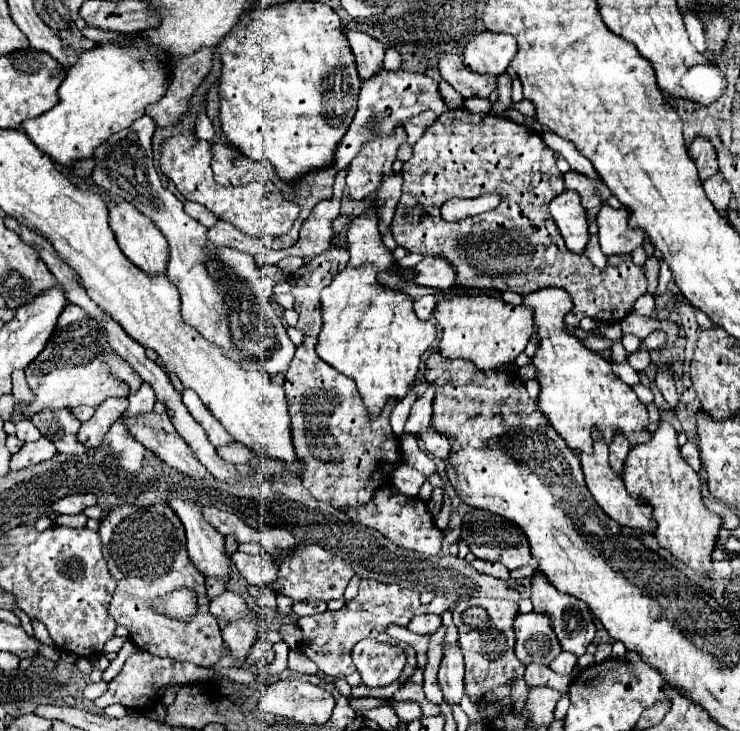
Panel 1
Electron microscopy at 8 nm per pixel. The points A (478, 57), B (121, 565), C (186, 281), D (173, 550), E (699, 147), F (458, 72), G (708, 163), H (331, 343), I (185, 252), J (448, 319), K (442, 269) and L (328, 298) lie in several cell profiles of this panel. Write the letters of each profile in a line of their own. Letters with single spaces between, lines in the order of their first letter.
A
B D
C I
E G
F
H L
J
K

